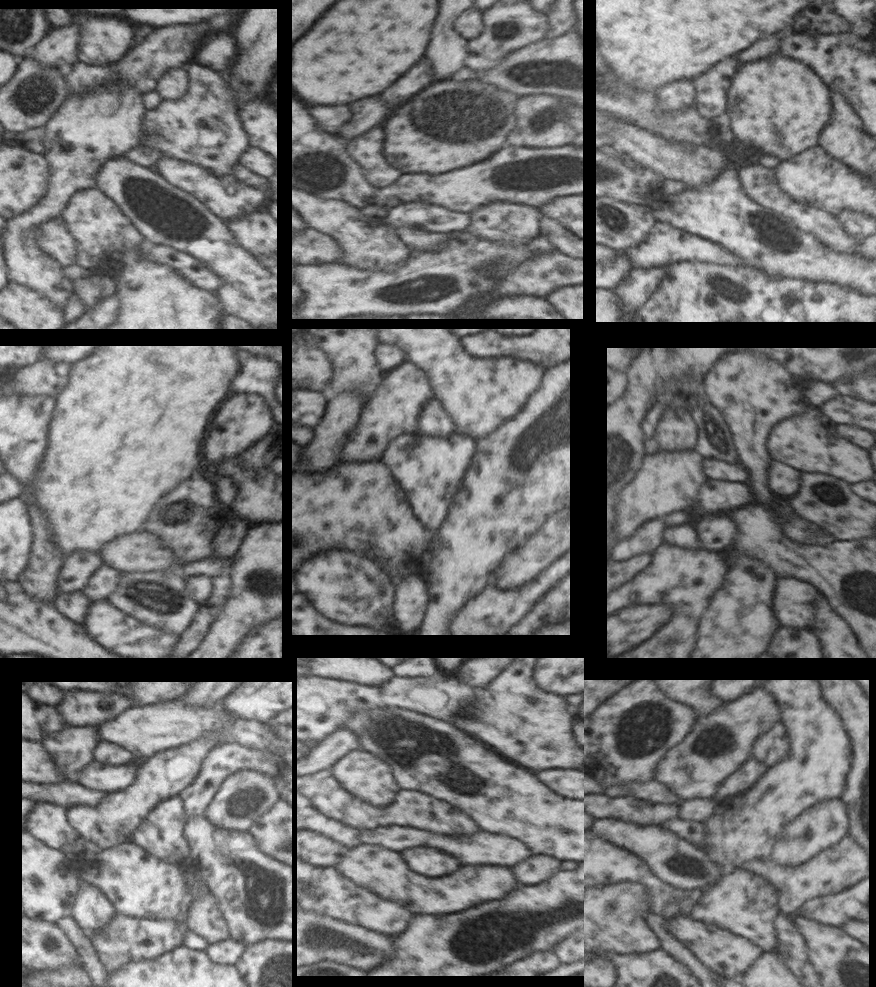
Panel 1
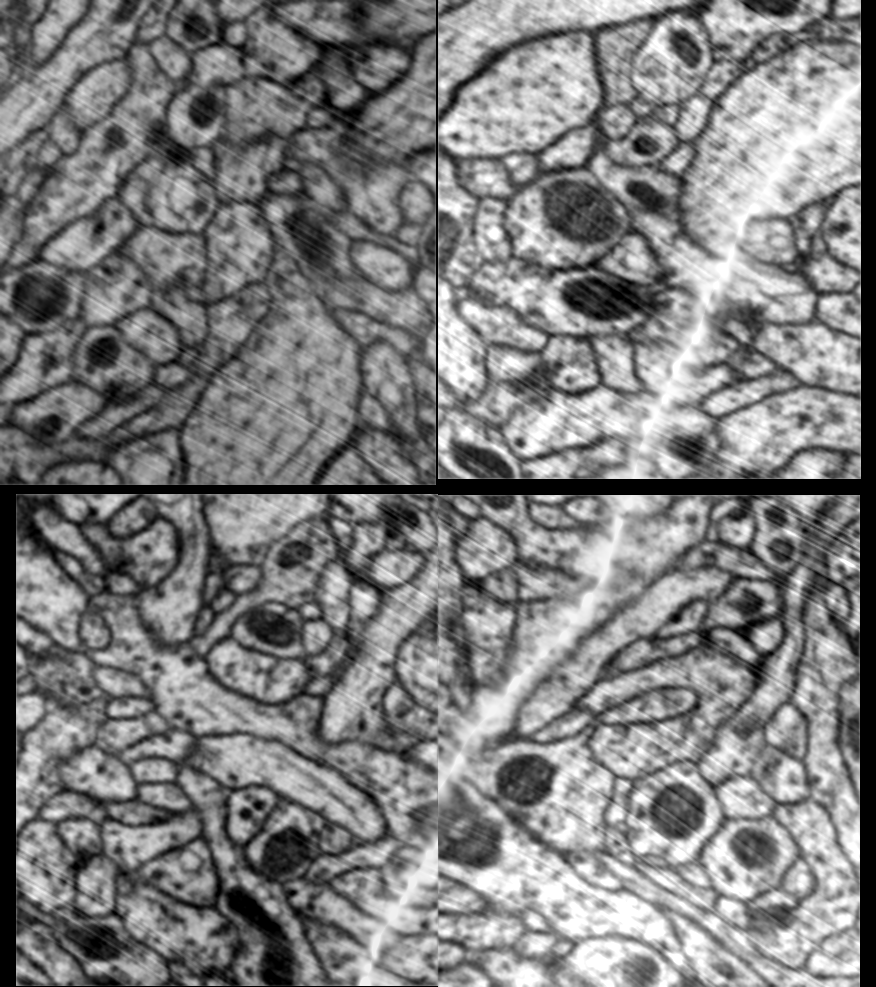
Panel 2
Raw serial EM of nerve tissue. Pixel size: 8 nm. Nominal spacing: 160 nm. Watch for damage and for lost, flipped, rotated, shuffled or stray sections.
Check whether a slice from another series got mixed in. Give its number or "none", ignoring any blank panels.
none

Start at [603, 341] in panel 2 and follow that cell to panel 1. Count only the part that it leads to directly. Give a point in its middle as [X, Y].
[564, 241]

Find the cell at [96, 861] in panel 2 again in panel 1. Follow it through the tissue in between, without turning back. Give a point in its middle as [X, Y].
[92, 909]

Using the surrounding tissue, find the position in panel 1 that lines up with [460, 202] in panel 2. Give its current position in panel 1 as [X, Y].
[327, 145]

